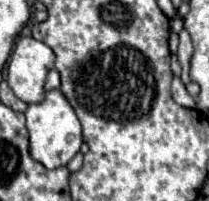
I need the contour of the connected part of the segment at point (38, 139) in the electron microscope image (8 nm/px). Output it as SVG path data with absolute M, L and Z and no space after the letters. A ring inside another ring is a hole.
M50 89L46 93L46 99L42 103L34 103L26 111L26 125L30 133L30 153L36 161L40 161L46 169L56 169L64 167L78 151L82 145L82 127L80 121L64 97L60 89Z

